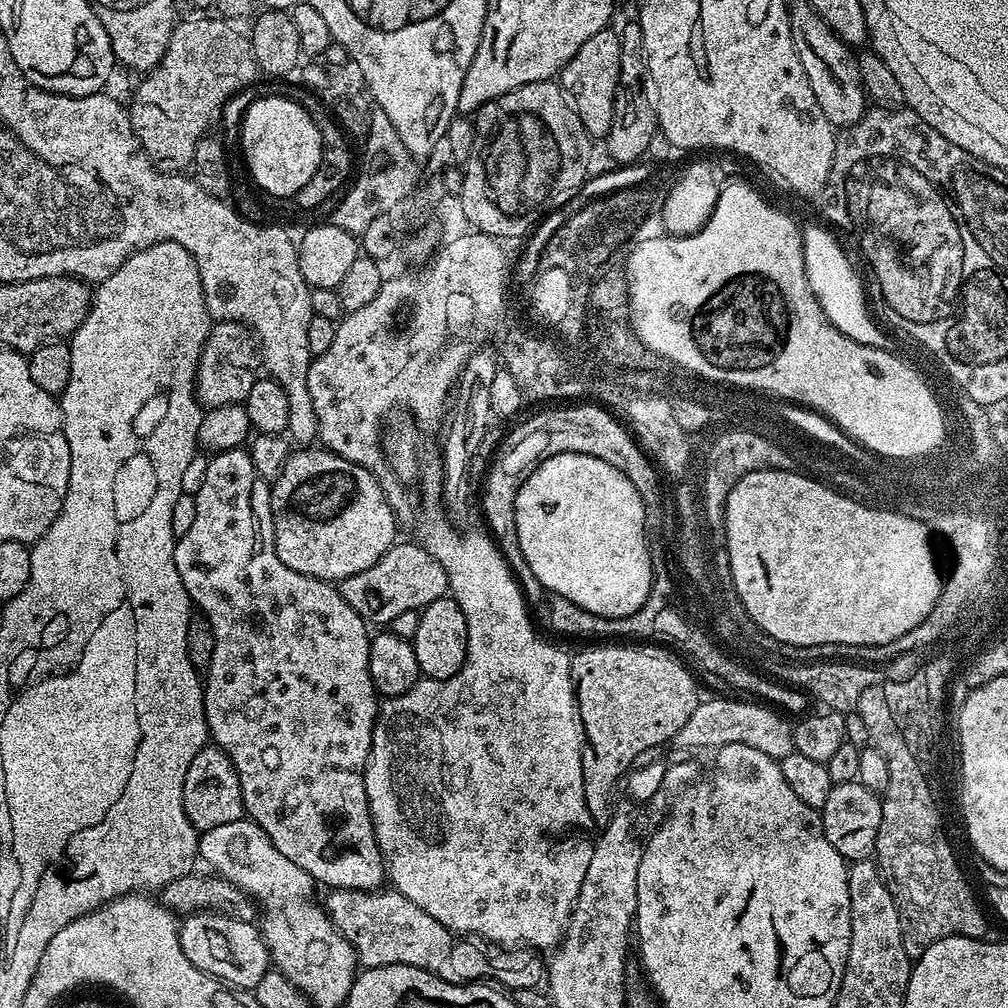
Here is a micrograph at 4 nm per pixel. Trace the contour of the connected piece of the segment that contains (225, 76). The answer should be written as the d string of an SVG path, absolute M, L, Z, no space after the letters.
M224 19L221 24L216 22L192 22L184 24L172 38L170 52L163 55L151 72L147 73L128 104L131 114L131 125L135 136L151 157L153 164L164 172L179 173L189 169L194 156L194 150L200 138L204 136L202 126L212 112L212 108L222 107L235 93L251 87L260 71L254 58L252 42L249 35L234 28L233 23Z

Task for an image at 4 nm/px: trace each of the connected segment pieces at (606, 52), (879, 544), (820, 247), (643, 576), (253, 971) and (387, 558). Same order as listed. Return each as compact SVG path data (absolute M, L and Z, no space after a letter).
M609 26L598 30L566 62L558 77L558 83L568 97L572 109L578 114L582 126L588 131L589 137L607 137L614 110L616 109L616 91L620 85L620 71L618 70L618 54L620 53L620 33L615 27Z
M786 469L754 470L750 474L746 474L741 480L732 487L730 494L726 498L726 506L724 507L724 533L726 534L726 546L728 547L728 557L730 558L730 574L732 575L732 584L736 587L738 598L741 599L742 606L745 607L746 614L771 638L776 638L778 642L792 644L794 647L802 646L818 646L822 642L830 642L831 644L853 644L854 646L874 646L875 644L885 644L886 642L894 642L894 638L902 638L902 634L906 634L910 630L914 630L914 626L918 626L926 618L926 614L930 614L930 598L936 596L936 572L931 572L930 561L928 561L928 547L922 546L922 529L920 524L912 524L907 515L900 512L892 512L886 509L871 508L868 505L860 504L849 496L845 496L843 492L836 491L825 484L821 484L816 479L812 479L809 475L802 472L788 471Z
M805 225L801 231L803 265L806 266L807 281L831 324L854 342L863 345L866 342L864 300L867 298L867 291L864 290L859 274L841 246L841 239L829 227L822 226Z
M567 452L558 454L554 458L546 458L546 462L539 464L526 478L522 490L518 490L516 499L518 542L522 546L526 567L534 570L534 578L538 578L540 585L551 595L570 598L570 602L574 602L574 606L582 606L582 610L586 610L590 614L598 614L602 618L626 618L637 612L648 601L652 586L652 562L648 553L647 539L644 536L643 520L643 502L634 482L630 482L630 478L626 474L614 470L614 466L602 462L602 458L594 458L586 454Z
M193 912L183 917L180 945L182 954L186 954L198 970L237 990L255 990L258 982L262 982L262 974L270 970L268 947L260 937L259 927L217 912Z
M397 542L370 570L362 570L362 574L350 574L350 578L339 581L338 587L342 598L369 625L388 626L398 614L405 610L419 612L421 608L430 606L430 602L447 595L448 575L427 550L423 543L403 544Z

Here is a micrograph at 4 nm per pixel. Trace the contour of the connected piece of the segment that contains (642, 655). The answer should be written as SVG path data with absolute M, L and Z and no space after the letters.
M604 642L601 648L588 648L585 652L580 652L577 656L571 657L572 662L572 679L576 682L576 701L580 707L580 717L582 718L582 726L584 727L584 738L588 749L585 749L584 762L584 789L586 790L586 810L590 810L590 818L593 825L603 826L607 824L611 818L614 803L614 795L612 791L616 788L616 783L623 781L628 776L630 769L639 761L639 756L643 752L648 752L651 748L656 748L659 744L672 742L678 730L689 721L690 714L694 714L697 704L701 703L702 696L696 693L696 680L671 656L669 649L664 646L632 646L636 648L627 648L624 642Z

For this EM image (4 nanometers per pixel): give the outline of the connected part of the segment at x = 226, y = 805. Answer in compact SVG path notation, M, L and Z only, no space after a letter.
M205 746L194 754L194 762L190 762L186 770L186 782L182 782L182 806L197 833L214 830L214 826L226 826L226 822L245 819L240 779L234 770L234 762L230 762L222 749Z

